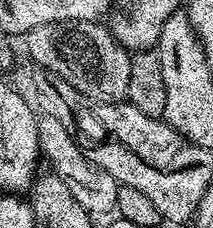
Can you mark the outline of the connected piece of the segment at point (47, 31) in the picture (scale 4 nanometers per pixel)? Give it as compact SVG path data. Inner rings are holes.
M87 21L39 25L39 29L31 29L24 36L23 43L42 72L56 77L66 88L74 87L86 100L119 103L126 98L127 81L131 81L130 52L109 32L108 26Z

